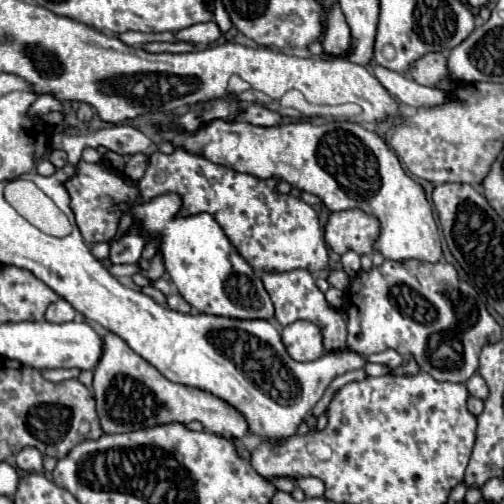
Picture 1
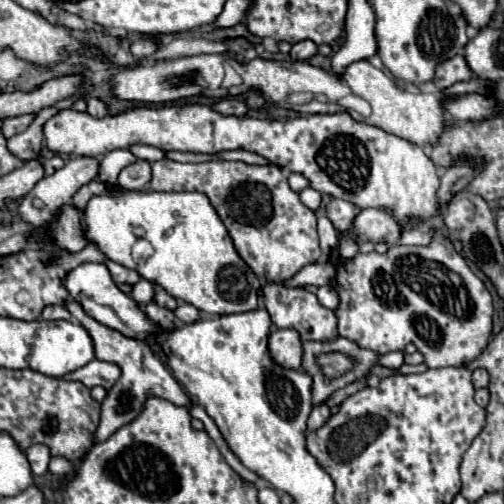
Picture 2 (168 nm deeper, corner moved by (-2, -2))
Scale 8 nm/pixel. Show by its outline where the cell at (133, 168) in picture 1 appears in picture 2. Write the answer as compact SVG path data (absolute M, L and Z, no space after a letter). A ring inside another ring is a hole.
M138 159L136 163L124 167L118 175L118 185L126 191L142 191L152 179L152 169L148 161Z

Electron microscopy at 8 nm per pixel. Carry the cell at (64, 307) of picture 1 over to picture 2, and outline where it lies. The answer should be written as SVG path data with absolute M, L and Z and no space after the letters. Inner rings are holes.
M50 305L42 311L42 319L46 321L58 321L58 319L70 319L70 313L64 305Z

